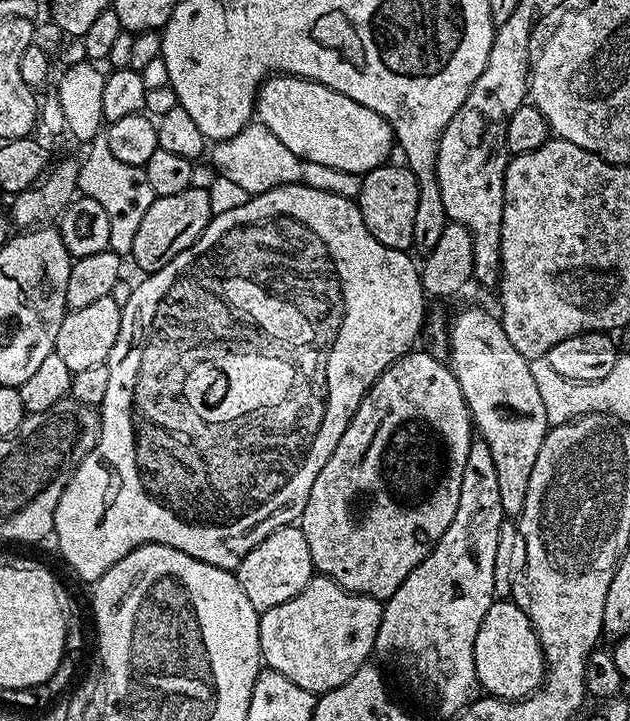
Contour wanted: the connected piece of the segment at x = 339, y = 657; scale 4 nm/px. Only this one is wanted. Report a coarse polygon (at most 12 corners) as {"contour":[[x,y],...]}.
{"contour":[[328,576],[260,613],[269,669],[323,694],[369,663],[384,604]]}

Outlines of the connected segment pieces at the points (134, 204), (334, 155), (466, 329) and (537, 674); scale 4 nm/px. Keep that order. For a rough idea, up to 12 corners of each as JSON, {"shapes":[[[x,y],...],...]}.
{"shapes":[[[104,134],[76,179],[110,218],[108,247],[127,257],[157,198],[144,167],[118,162]],[[273,74],[255,115],[306,162],[360,176],[392,127],[301,76]],[[464,308],[450,367],[519,517],[549,430],[530,361]],[[496,600],[474,638],[481,689],[522,700],[546,665],[530,618]]]}

